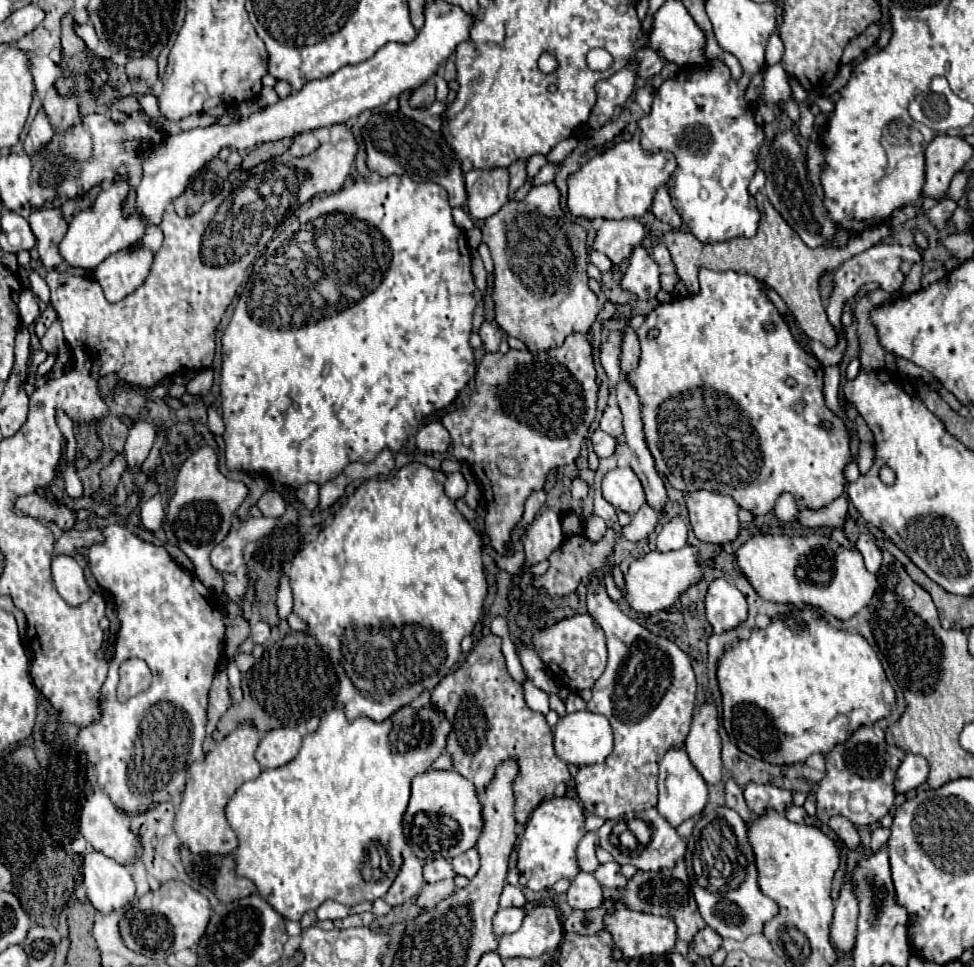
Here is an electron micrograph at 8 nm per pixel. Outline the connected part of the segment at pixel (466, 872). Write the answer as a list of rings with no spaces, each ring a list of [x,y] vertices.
[[[469,849],[467,853],[455,857],[451,863],[453,863],[455,873],[457,873],[457,875],[463,875],[463,877],[467,877],[467,879],[475,877],[475,873],[479,871],[479,865],[481,865],[477,849]]]

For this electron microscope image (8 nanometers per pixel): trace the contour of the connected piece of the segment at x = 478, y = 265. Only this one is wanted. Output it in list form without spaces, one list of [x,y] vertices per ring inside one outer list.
[[[479,253],[473,255],[473,277],[475,277],[477,287],[481,291],[485,291],[485,277],[487,277],[487,273],[485,273],[485,267],[483,267],[483,261],[481,261]]]

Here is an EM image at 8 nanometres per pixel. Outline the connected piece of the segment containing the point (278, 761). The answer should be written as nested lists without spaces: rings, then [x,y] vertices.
[[[281,727],[269,731],[261,739],[255,751],[255,759],[263,769],[281,767],[287,765],[287,761],[291,761],[295,753],[299,753],[299,749],[301,749],[301,733],[291,727]]]

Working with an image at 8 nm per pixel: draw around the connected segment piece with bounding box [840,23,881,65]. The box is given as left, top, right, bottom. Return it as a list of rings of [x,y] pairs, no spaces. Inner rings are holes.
[[[871,24],[861,33],[851,40],[849,44],[844,49],[843,55],[841,57],[841,65],[846,65],[851,63],[859,55],[863,54],[867,49],[876,44],[880,36],[881,28],[878,24]]]

